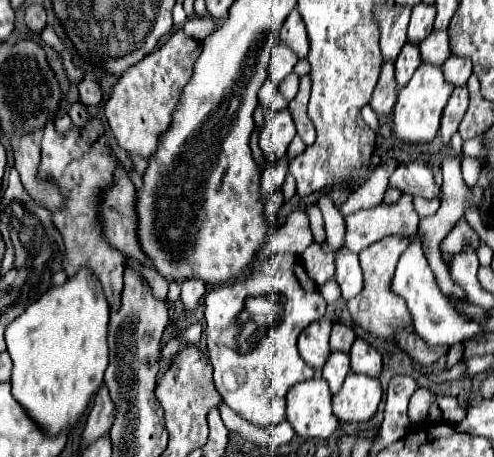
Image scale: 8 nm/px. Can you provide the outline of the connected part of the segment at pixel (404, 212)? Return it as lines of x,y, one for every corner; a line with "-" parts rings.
402,194
400,200
392,206
380,204
370,210
358,210
346,220
346,238
344,248
354,254
360,254
370,244
382,240
384,236
416,234
418,214
412,204
412,196

